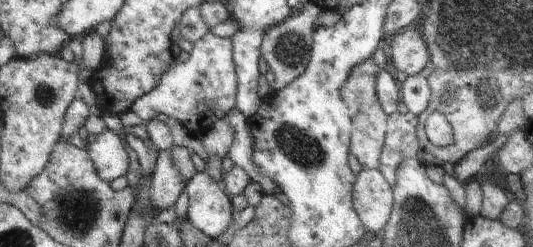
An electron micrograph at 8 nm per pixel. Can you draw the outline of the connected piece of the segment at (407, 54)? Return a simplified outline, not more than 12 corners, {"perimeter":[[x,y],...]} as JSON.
{"perimeter":[[406,28],[388,37],[389,61],[420,75],[431,52],[422,32]]}

